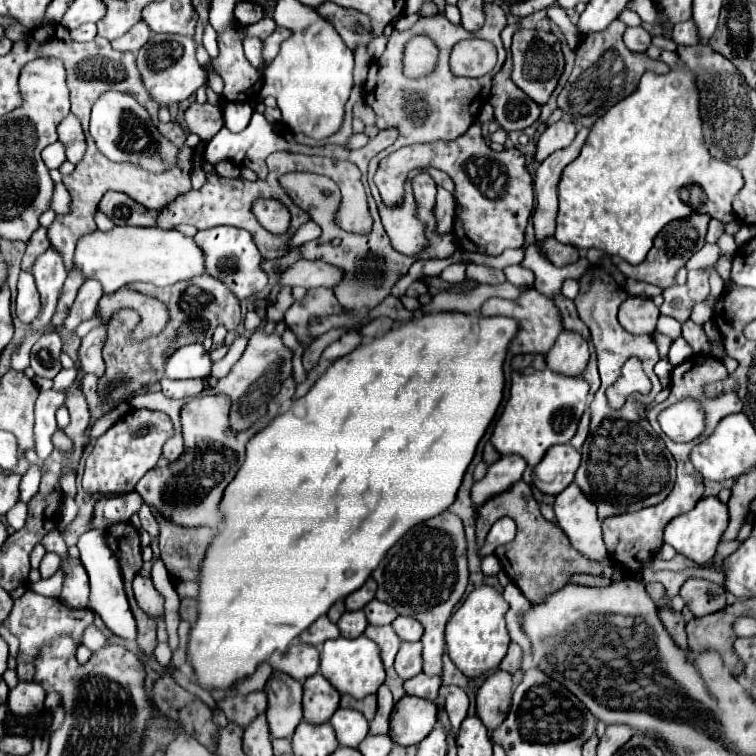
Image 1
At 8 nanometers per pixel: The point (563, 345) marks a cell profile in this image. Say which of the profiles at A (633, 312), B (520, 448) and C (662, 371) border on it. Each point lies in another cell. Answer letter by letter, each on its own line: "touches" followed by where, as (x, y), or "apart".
A: apart
B: touches (562, 373)
C: apart

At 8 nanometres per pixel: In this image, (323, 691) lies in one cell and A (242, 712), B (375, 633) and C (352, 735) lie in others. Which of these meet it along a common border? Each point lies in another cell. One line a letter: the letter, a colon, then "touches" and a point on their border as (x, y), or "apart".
A: apart
B: apart
C: touches (333, 714)

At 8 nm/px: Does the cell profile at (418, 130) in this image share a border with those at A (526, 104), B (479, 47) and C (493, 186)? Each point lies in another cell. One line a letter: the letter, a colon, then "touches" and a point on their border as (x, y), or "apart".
A: touches (490, 84)
B: touches (480, 75)
C: touches (436, 141)

